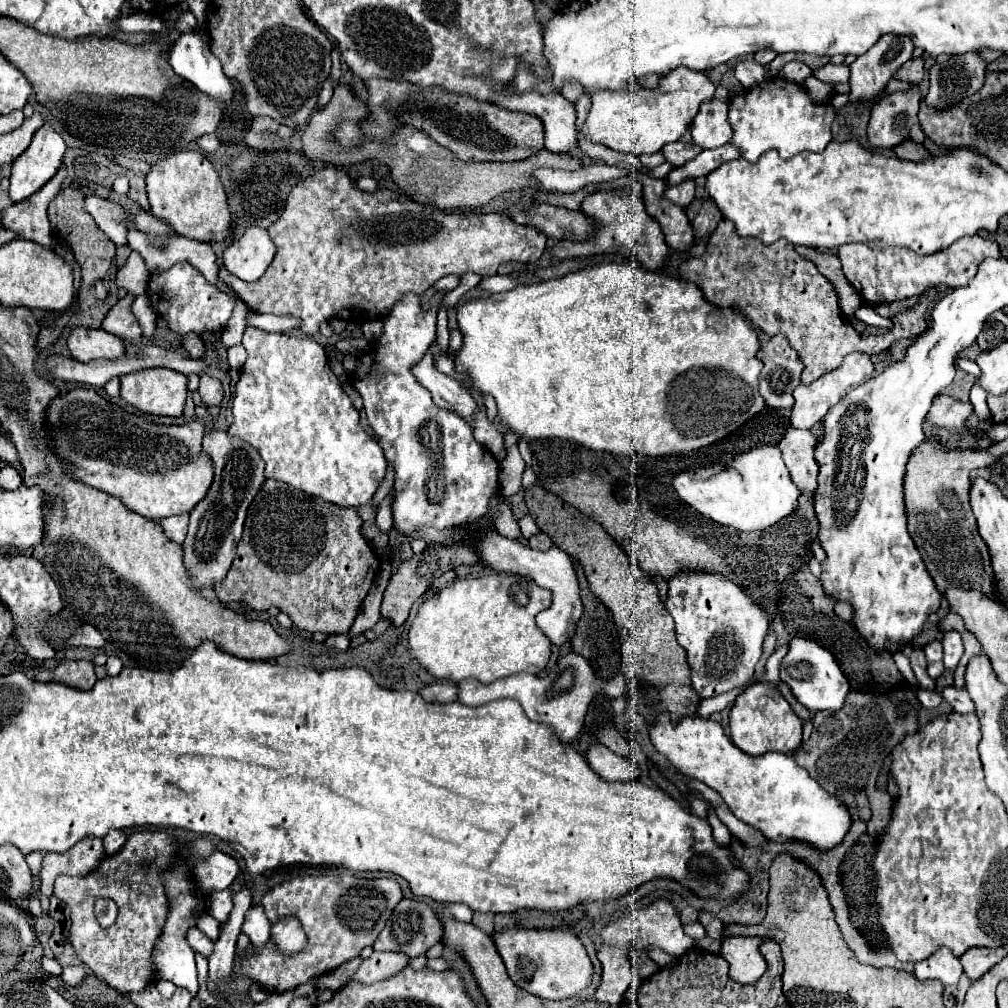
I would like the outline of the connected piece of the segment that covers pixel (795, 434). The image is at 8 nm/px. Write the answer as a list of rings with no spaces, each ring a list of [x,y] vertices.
[[[794,427],[786,429],[782,441],[778,443],[784,463],[790,471],[790,477],[794,479],[804,497],[812,497],[816,489],[818,465],[814,461],[814,449],[812,449],[814,443],[816,437],[810,431],[800,431]]]

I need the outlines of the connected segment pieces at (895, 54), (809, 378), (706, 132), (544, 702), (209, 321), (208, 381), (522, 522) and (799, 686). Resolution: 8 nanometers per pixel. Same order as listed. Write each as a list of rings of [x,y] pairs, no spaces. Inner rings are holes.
[[[882,35],[874,47],[850,65],[850,97],[852,103],[876,97],[884,91],[892,73],[908,59],[912,59],[914,45],[910,37]]]
[[[726,219],[720,221],[712,233],[706,253],[682,263],[678,277],[700,287],[710,303],[738,309],[740,315],[752,321],[752,325],[756,325],[762,333],[770,337],[778,333],[786,335],[806,365],[804,383],[812,383],[824,373],[834,371],[852,351],[874,355],[888,351],[894,341],[920,335],[926,329],[924,313],[938,297],[938,289],[926,289],[926,293],[920,295],[920,301],[912,309],[892,317],[890,331],[860,337],[844,317],[834,285],[816,269],[814,263],[800,257],[788,241],[762,245],[762,241],[754,237],[738,237],[738,233],[734,233],[734,225],[730,225]]]
[[[710,99],[700,105],[698,117],[692,121],[692,143],[702,149],[714,149],[730,141],[732,129],[728,123],[730,99]]]
[[[568,651],[564,657],[558,659],[556,667],[546,677],[534,677],[528,673],[520,673],[520,675],[498,679],[490,685],[482,685],[474,679],[460,681],[458,683],[458,701],[474,707],[474,705],[482,705],[482,703],[488,703],[494,699],[506,699],[506,697],[516,699],[522,705],[528,719],[552,725],[556,737],[564,743],[570,743],[584,725],[584,717],[586,717],[590,701],[596,695],[622,697],[626,693],[626,685],[628,685],[626,681],[628,679],[624,675],[618,675],[614,679],[598,677],[596,671],[592,669],[592,665],[588,663],[588,659],[584,659],[582,655],[578,655],[574,651]]]
[[[182,261],[170,267],[168,271],[150,277],[148,283],[148,297],[156,313],[164,315],[168,319],[168,327],[180,335],[186,333],[198,333],[202,335],[204,331],[218,331],[226,327],[228,317],[232,315],[234,309],[234,299],[228,297],[226,293],[218,291],[214,285],[210,285],[194,265]]]
[[[200,375],[200,397],[206,405],[220,405],[222,397],[224,397],[224,389],[222,383],[216,377],[210,375]]]
[[[525,515],[519,520],[519,526],[521,533],[525,539],[529,539],[532,535],[535,535],[540,530],[530,515]]]
[[[794,637],[788,643],[788,653],[780,661],[780,679],[788,683],[794,697],[812,713],[820,709],[830,709],[830,711],[842,709],[846,693],[850,693],[850,685],[844,673],[840,671],[836,659],[828,653],[828,649],[804,637]]]

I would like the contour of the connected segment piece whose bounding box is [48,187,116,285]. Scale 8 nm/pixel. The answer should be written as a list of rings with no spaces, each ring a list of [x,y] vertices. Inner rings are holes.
[[[66,187],[62,189],[54,201],[50,203],[48,207],[48,217],[50,217],[50,223],[52,223],[52,231],[54,231],[54,237],[56,239],[70,239],[70,245],[74,249],[74,255],[76,255],[76,261],[80,263],[82,267],[82,281],[86,285],[94,285],[96,279],[104,279],[106,271],[110,269],[112,265],[112,259],[116,255],[116,245],[108,239],[106,233],[102,233],[98,229],[98,225],[94,223],[92,215],[84,211],[82,207],[84,203],[84,195],[78,191],[78,189],[72,189],[72,187]]]

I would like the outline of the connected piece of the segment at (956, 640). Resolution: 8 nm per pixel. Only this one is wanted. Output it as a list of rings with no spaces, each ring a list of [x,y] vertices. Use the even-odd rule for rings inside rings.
[[[948,631],[944,635],[944,665],[946,669],[954,669],[960,661],[960,657],[964,655],[964,643],[962,643],[962,637],[958,631]]]

